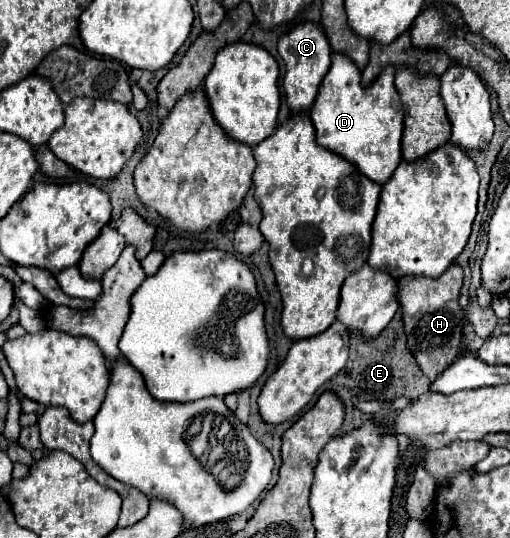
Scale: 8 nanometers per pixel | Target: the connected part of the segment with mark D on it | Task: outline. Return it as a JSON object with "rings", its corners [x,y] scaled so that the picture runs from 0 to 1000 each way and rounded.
{"rings":[[[649,100],[649,126],[637,138],[625,175],[606,204],[618,234],[622,268],[684,294],[720,331],[755,342],[786,301],[790,197],[771,160],[775,134],[755,134],[747,149],[731,149],[724,164],[708,156],[708,130],[684,104]]]}

